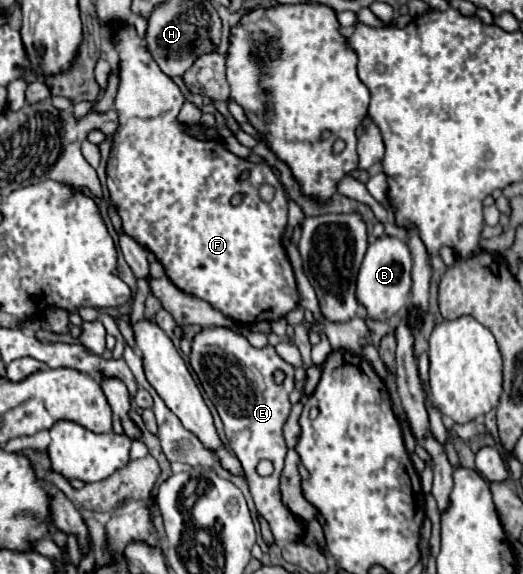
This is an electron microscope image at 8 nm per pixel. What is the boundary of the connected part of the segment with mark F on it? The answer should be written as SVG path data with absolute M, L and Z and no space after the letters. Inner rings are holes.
M108 22L108 42L118 52L118 94L114 108L120 116L120 126L114 132L112 150L108 158L108 190L110 200L116 204L122 216L124 232L144 244L164 264L168 278L176 288L208 300L216 310L226 316L256 324L260 320L276 320L286 316L298 304L298 290L294 270L282 248L282 234L288 220L288 202L282 184L266 164L246 162L224 148L222 140L200 142L184 132L184 126L176 122L176 114L184 104L180 88L160 72L144 40L136 34L136 28L128 22ZM242 170L250 172L248 180L238 180ZM262 184L274 186L276 194L270 202L258 196ZM234 194L242 194L238 206L230 204Z

